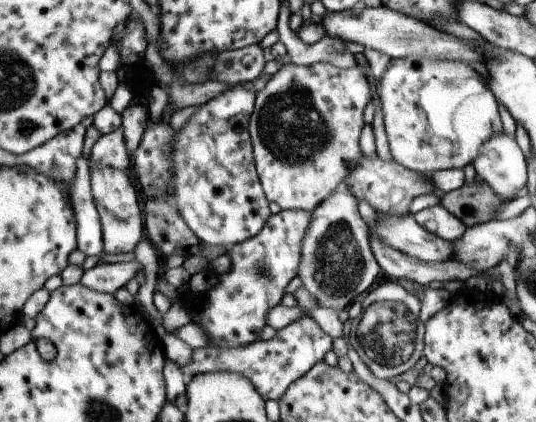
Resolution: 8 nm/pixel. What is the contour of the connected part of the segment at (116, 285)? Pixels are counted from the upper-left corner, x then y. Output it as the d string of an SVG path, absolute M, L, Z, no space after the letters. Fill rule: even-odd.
M135 260L129 263L98 264L86 271L81 284L97 292L116 295L119 289L126 288L141 272L143 265Z

